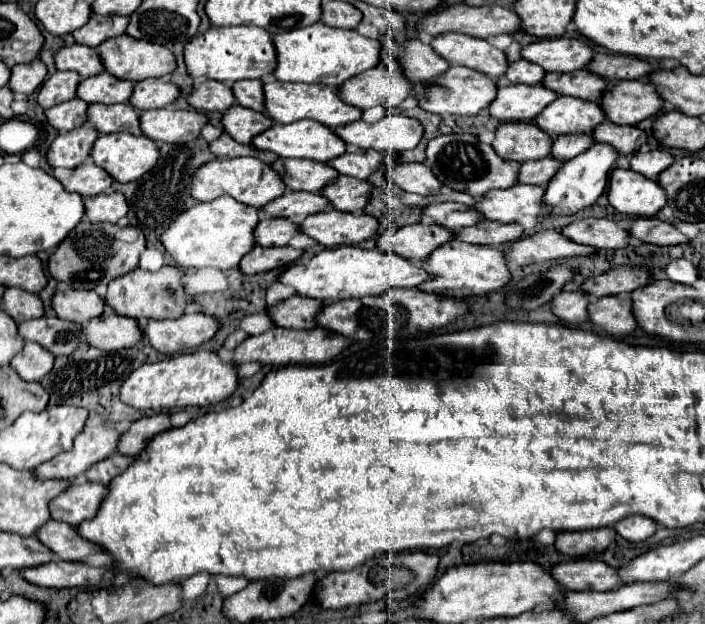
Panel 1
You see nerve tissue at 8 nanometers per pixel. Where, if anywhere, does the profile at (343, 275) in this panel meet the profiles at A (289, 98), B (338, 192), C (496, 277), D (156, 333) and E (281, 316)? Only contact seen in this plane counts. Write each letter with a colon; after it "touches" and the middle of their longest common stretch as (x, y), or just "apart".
A: apart
B: apart
C: touches (429, 273)
D: apart
E: touches (311, 297)

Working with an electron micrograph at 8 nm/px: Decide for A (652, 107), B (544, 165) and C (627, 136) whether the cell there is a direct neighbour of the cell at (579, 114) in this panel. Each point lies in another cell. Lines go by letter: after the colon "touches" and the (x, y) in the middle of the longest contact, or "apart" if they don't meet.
A: touches (603, 110)
B: apart
C: touches (598, 125)

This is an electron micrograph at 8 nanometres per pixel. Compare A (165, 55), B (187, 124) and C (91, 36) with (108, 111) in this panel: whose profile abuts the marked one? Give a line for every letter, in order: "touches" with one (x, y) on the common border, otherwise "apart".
A: apart
B: touches (140, 123)
C: apart

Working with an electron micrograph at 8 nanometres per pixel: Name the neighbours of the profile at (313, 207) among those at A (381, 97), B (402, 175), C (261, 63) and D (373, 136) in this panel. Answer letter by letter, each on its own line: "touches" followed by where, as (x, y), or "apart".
A: apart
B: apart
C: apart
D: apart

